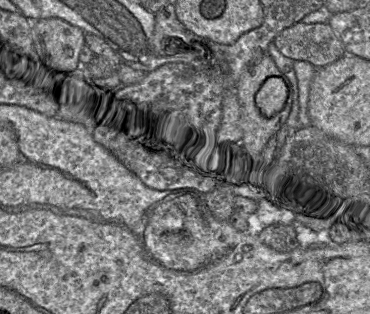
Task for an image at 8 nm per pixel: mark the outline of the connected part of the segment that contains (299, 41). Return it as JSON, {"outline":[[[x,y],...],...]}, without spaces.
{"outline":[[[296,23],[282,30],[272,43],[285,57],[309,62],[316,68],[327,66],[345,54],[343,45],[328,23]]]}

